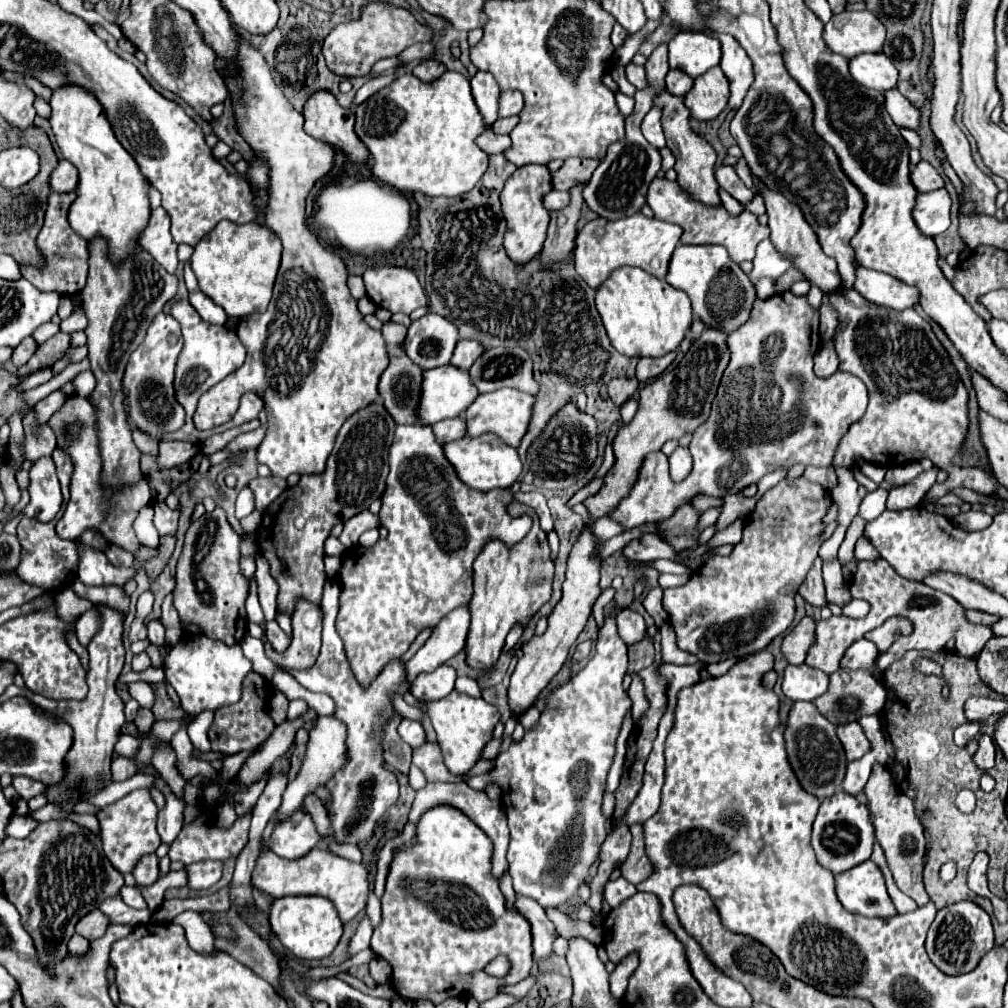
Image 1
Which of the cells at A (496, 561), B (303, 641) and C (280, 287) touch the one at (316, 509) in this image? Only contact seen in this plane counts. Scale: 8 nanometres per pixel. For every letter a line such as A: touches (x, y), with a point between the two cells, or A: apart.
A: apart
B: touches (306, 601)
C: touches (337, 435)

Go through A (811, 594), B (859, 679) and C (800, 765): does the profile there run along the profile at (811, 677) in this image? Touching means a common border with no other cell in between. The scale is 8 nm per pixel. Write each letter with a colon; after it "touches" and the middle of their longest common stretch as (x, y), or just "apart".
A: apart
B: touches (826, 690)
C: touches (804, 700)

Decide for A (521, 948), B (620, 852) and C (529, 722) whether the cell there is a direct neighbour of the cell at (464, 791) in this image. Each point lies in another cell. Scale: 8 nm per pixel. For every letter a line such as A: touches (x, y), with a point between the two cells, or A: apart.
A: touches (474, 823)
B: apart
C: apart

